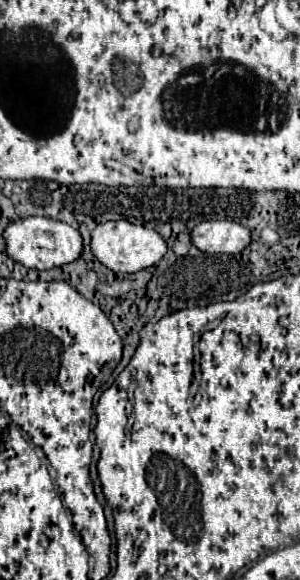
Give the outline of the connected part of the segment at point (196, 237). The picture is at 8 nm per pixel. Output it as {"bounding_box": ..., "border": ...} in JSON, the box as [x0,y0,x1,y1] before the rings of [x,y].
{"bounding_box":[192,221,250,253],"border":[[[202,221],[192,231],[192,243],[204,253],[240,253],[250,241],[250,229],[234,221]]]}

